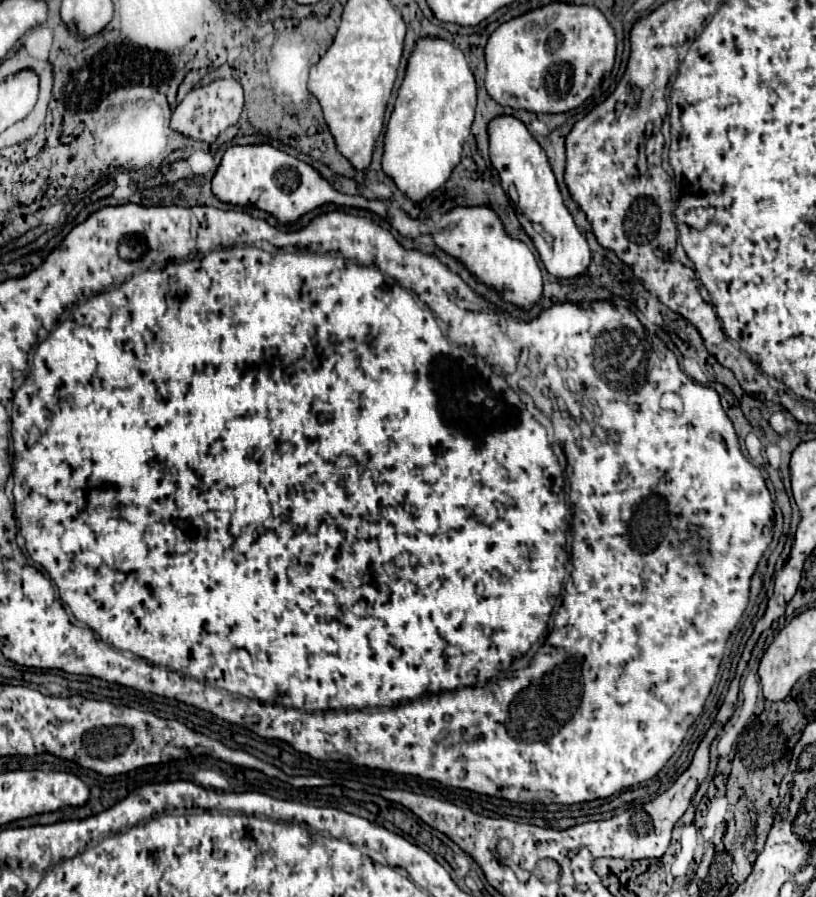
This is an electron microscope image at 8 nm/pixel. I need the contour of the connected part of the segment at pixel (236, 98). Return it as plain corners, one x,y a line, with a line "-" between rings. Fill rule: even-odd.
215,79
205,87
191,89
185,95
185,99
177,105
171,117
171,127
191,139
211,143
221,131
237,123
241,109
243,109
243,85
237,79

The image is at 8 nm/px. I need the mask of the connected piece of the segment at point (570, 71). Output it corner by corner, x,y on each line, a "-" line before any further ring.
553,1
499,25
485,45
487,93
505,107
563,113
579,107
615,63
615,31
593,5

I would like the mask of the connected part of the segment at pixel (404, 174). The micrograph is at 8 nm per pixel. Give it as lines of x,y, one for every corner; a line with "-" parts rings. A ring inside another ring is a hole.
419,39
395,99
383,153
383,171
409,199
421,201
449,179
471,131
475,101
477,87
463,53
445,39

